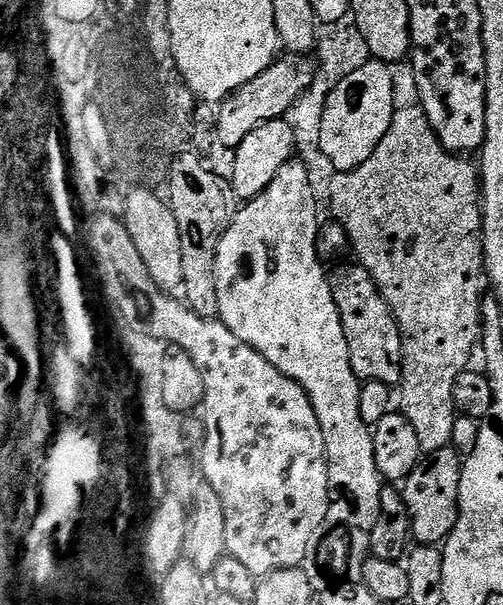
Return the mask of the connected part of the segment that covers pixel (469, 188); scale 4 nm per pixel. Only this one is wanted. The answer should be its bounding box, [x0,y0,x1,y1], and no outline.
[327,107,482,455]

